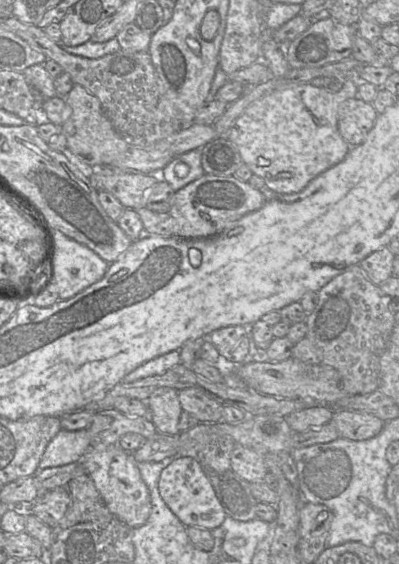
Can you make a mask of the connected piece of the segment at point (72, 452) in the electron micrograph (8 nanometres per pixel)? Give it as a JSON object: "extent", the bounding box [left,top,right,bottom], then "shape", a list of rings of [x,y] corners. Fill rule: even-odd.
{"extent":[39,429,90,469],"shape":[[[88,429],[60,430],[48,443],[39,462],[39,469],[63,466],[81,460],[90,448]]]}

